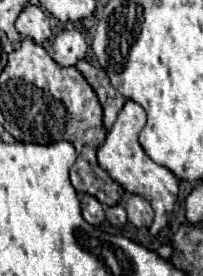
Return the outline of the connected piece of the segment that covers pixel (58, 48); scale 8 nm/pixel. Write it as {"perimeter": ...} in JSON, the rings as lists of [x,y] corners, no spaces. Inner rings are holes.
{"perimeter":[[[65,30],[53,42],[53,60],[59,66],[75,66],[79,60],[85,58],[87,48],[87,40],[81,32]]]}

